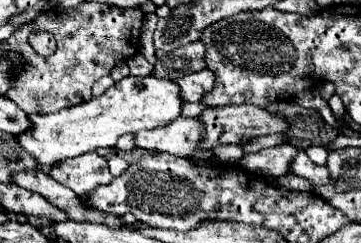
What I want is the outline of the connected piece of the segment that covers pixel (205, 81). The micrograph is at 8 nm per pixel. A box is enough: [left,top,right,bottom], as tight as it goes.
[177,69,215,101]

